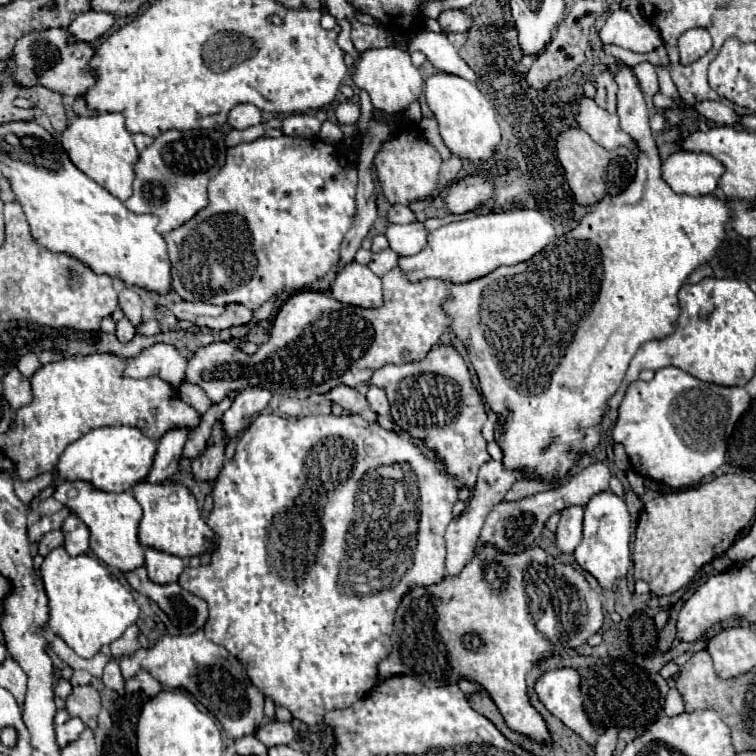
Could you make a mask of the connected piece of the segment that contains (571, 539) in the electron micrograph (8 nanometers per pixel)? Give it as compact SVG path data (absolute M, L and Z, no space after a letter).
M568 506L556 528L556 546L558 550L572 554L582 540L582 506Z

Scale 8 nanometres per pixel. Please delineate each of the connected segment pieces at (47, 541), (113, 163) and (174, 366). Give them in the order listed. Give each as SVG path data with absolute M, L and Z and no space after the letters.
M52 530L52 532L48 532L48 534L44 534L44 536L42 536L38 552L40 552L42 556L46 556L50 550L54 550L54 548L58 548L58 546L62 546L62 544L64 544L62 530Z
M100 112L92 118L76 118L66 132L62 134L62 146L68 152L72 164L80 168L86 176L104 184L108 192L112 192L120 200L128 200L132 194L134 182L134 164L138 160L138 150L132 144L132 134L124 128L122 114Z
M154 344L146 348L136 358L128 360L128 366L124 370L124 376L132 378L148 378L158 376L172 386L180 386L184 382L188 360L178 352L172 344Z

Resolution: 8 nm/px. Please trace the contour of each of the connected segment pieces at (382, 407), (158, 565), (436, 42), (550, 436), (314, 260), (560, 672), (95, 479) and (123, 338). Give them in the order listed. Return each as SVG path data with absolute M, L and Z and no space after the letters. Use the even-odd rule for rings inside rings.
M370 386L368 388L368 394L366 394L366 400L370 404L370 408L378 414L388 414L390 412L390 404L388 404L388 398L384 394L384 390L380 390L378 386Z
M146 548L146 570L152 582L170 584L176 582L178 576L182 574L184 560L156 548Z
M422 32L416 34L408 46L410 52L420 50L426 54L426 58L436 66L436 70L440 72L456 72L458 76L470 80L470 82L478 82L478 76L474 74L474 70L460 58L458 50L448 42L446 34L434 34L434 32Z
M618 64L616 72L614 72L614 80L618 84L618 118L620 118L620 126L624 132L628 132L636 144L638 144L638 168L636 168L636 178L634 182L618 196L604 196L598 204L594 204L592 212L588 212L582 220L580 226L572 232L568 232L562 238L556 238L554 242L550 242L542 252L538 252L536 256L532 256L526 262L514 264L514 266L500 266L496 268L492 274L466 282L466 284L448 284L452 300L448 300L444 304L444 310L452 316L452 328L456 332L456 336L464 342L470 362L478 374L480 380L480 390L482 396L486 398L486 404L498 412L504 414L504 420L500 424L500 428L496 430L496 442L500 444L500 448L504 450L504 466L506 468L518 468L524 470L526 476L534 478L544 478L544 480L554 480L560 482L560 478L564 478L564 474L568 474L568 470L574 466L574 462L584 454L584 452L592 452L596 448L596 444L600 442L600 422L606 414L604 404L606 400L618 390L624 372L628 368L628 362L632 360L632 356L636 354L636 350L654 338L664 338L668 334L674 332L676 328L676 320L680 314L678 308L678 290L684 284L684 280L702 264L706 264L716 248L720 246L720 242L724 240L724 228L728 224L730 212L728 206L714 194L706 194L706 196L686 196L686 194L676 194L662 178L662 164L658 158L658 148L656 142L652 138L652 130L648 124L648 106L644 100L644 94L638 86L638 78L634 76L634 70L626 64Z
M258 138L228 148L226 164L208 184L208 206L190 222L164 236L172 262L174 292L188 302L238 302L256 310L282 290L302 290L314 284L338 262L342 238L356 216L356 188L356 166L338 156L336 148L320 138ZM216 264L222 264L228 272L224 272L224 276L214 274L212 278L212 266Z
M558 668L546 672L536 682L536 694L548 694L548 706L552 706L552 714L578 736L584 736L584 740L592 746L596 744L598 736L604 734L604 730L594 726L584 714L580 676L574 668Z
M98 428L88 432L80 440L68 444L68 448L58 460L58 476L70 482L84 480L92 484L92 488L102 492L126 492L148 476L156 448L158 442L144 436L138 428Z
M126 318L118 321L116 324L115 335L122 343L129 342L135 336L135 327Z

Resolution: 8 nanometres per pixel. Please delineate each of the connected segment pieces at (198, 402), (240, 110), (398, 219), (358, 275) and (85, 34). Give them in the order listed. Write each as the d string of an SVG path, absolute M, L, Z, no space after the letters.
M184 382L184 384L178 388L178 394L180 394L180 398L182 398L186 404L190 404L192 408L196 408L200 414L210 408L210 398L206 396L206 392L204 392L198 384Z
M238 104L228 114L228 124L232 128L248 128L248 126L254 126L254 124L260 124L260 122L262 122L260 110L252 104Z
M394 204L388 210L388 220L394 222L394 224L410 224L410 222L416 222L416 216L414 216L414 212L408 206Z
M346 264L332 284L332 296L344 304L360 308L380 308L382 284L380 278L364 264Z
M90 10L90 12L80 14L68 26L68 36L72 36L72 40L80 40L80 42L94 42L100 36L104 36L112 24L114 24L112 14Z

